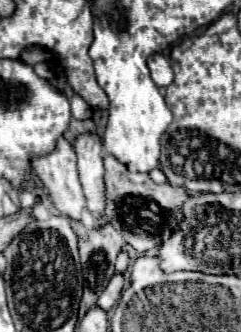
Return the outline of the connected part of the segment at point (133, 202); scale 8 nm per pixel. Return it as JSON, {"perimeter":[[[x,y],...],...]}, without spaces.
{"perimeter":[[[104,157],[104,183],[106,183],[106,211],[104,219],[140,253],[154,251],[160,247],[174,231],[178,231],[182,219],[182,205],[188,199],[184,187],[178,185],[158,185],[148,173],[130,173],[116,157]]]}

